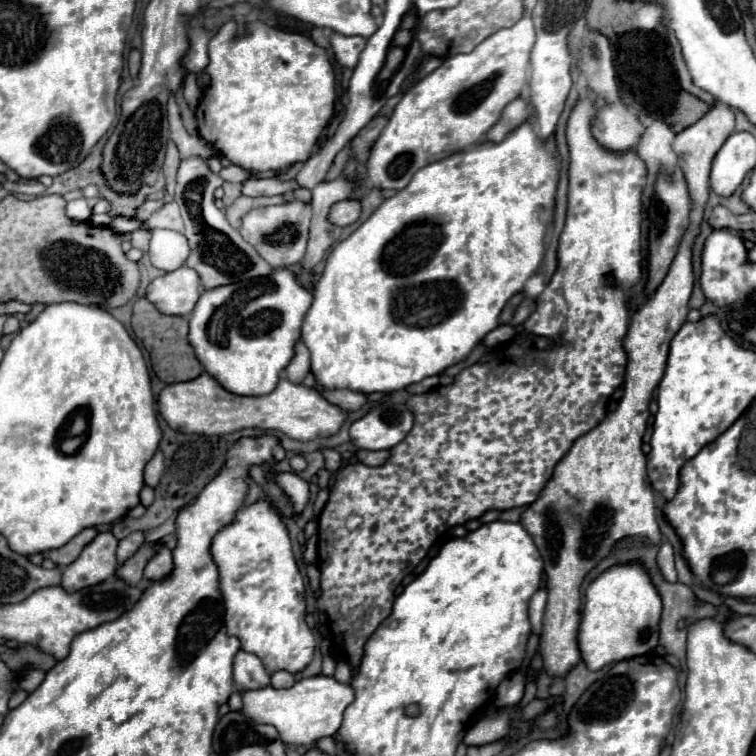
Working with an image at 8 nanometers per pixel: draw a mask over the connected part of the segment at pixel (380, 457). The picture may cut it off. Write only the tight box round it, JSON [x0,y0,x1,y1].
[357,450,391,466]

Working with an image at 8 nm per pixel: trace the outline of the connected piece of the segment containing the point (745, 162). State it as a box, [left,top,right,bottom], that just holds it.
[711,132,749,196]

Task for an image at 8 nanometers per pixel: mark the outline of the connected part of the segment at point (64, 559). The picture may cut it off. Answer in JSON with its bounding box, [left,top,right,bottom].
[45,528,97,566]

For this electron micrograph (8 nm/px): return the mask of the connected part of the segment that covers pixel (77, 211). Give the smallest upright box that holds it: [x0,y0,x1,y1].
[65,198,91,222]

